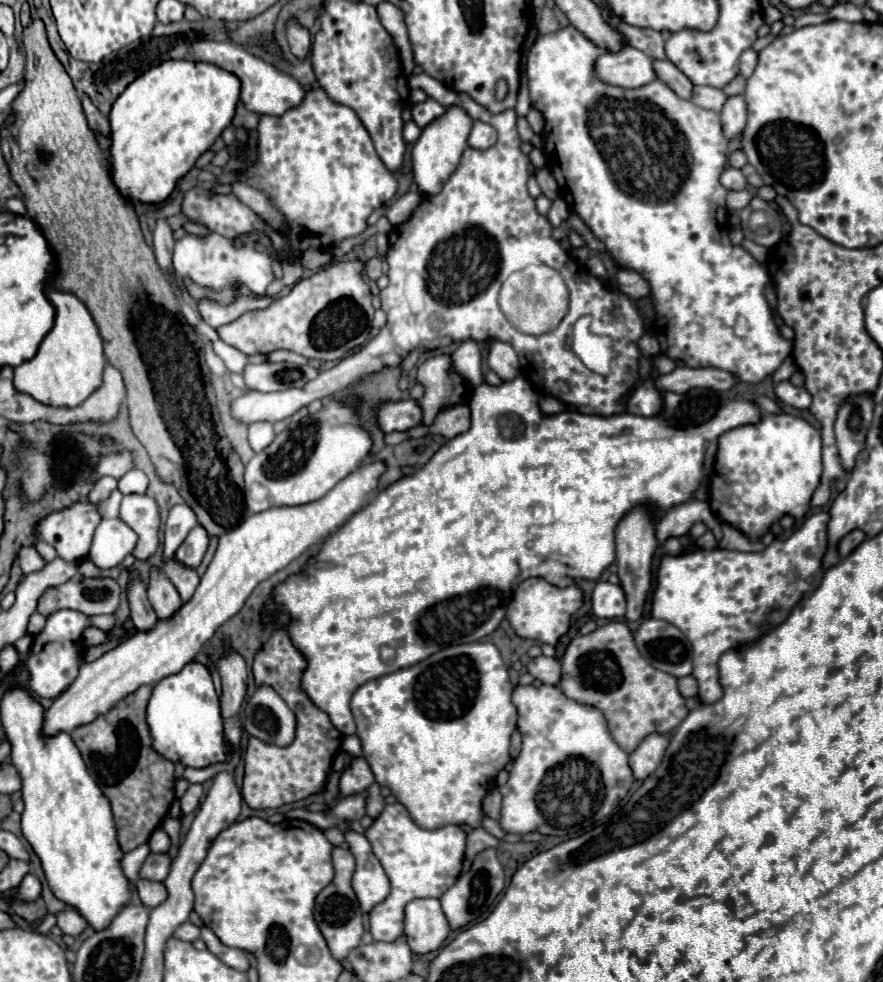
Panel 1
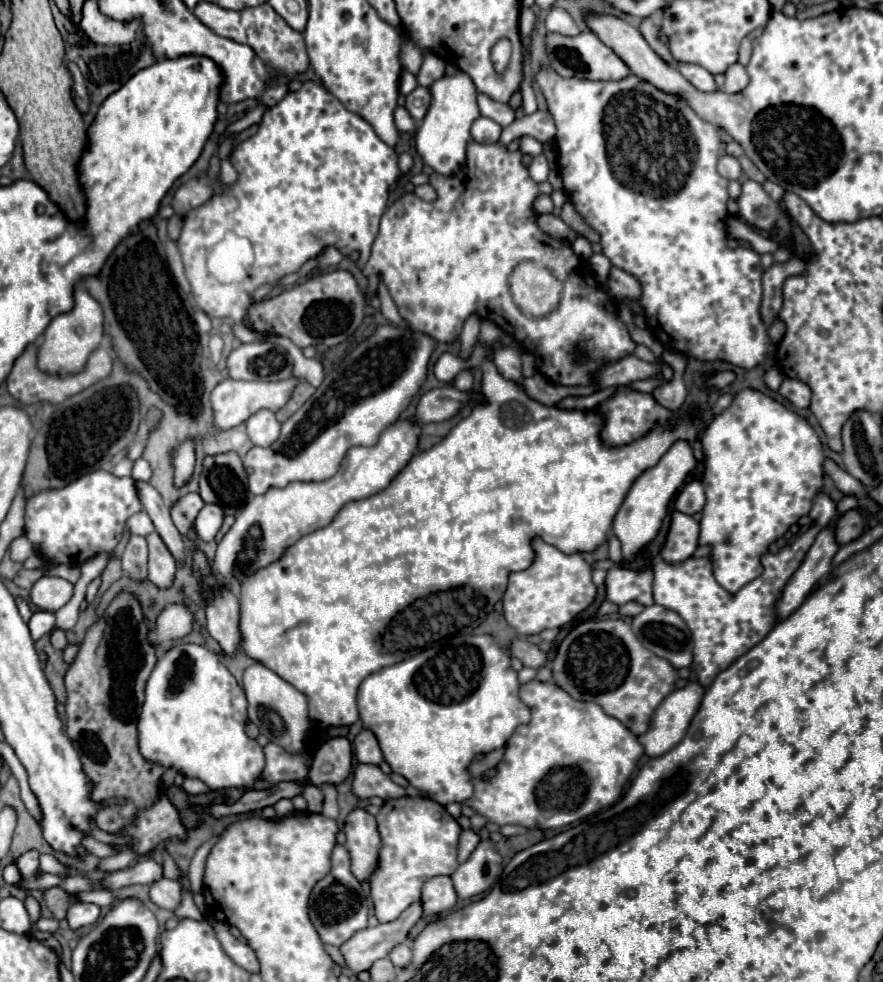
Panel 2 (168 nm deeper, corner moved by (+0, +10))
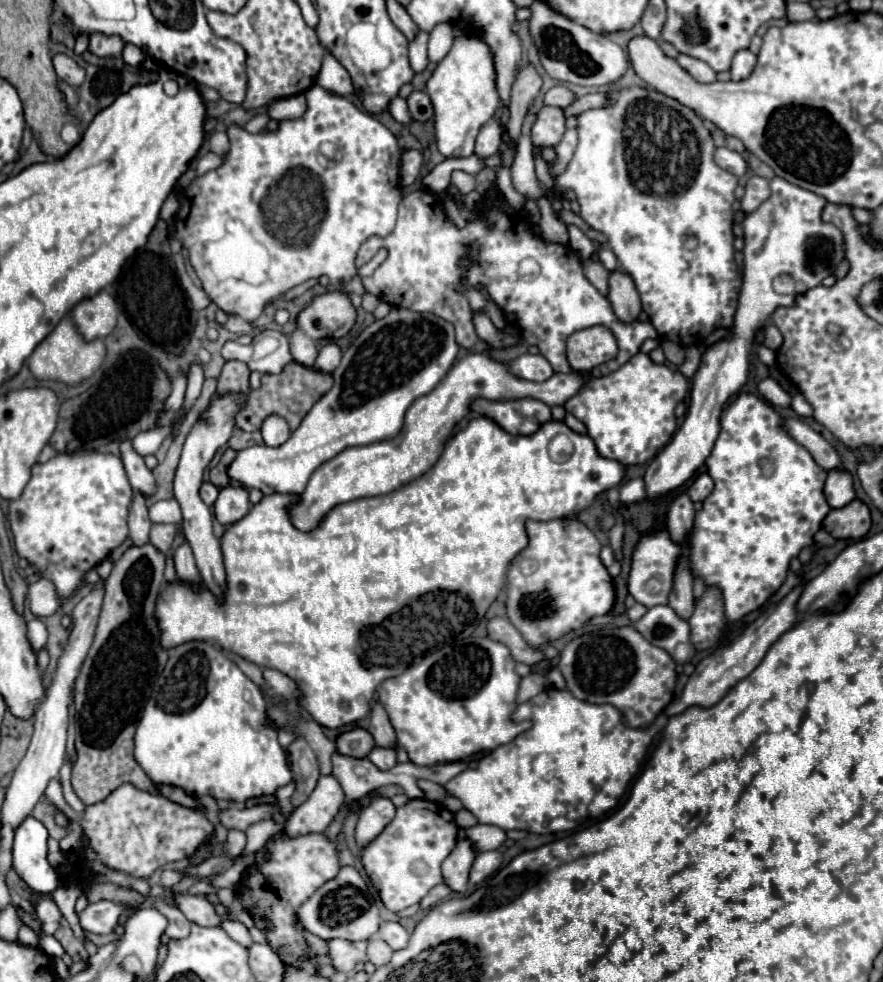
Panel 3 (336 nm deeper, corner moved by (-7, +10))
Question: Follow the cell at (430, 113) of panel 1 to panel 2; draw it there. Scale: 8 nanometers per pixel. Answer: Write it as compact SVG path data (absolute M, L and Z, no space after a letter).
M418 86L406 96L406 110L412 114L416 122L420 122L426 116L428 106L430 106L430 90L424 86Z

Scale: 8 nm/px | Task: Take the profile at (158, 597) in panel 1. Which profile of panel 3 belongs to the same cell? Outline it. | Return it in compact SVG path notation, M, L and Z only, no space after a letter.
M153 524L153 528L151 528L151 544L157 550L161 550L163 554L169 554L175 534L177 534L175 524Z

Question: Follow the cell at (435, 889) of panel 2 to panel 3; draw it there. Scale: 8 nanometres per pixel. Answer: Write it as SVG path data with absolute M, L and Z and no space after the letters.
M463 838L453 848L451 856L443 862L443 878L455 892L465 892L469 886L469 870L475 860L475 844L469 838Z

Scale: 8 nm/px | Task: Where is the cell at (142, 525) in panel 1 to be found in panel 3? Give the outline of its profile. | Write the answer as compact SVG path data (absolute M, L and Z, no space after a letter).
M57 452L53 458L49 458L47 462L43 464L33 464L31 468L31 480L27 482L23 494L15 500L9 500L9 528L13 532L13 538L15 538L15 550L21 558L29 560L29 564L47 580L51 580L57 588L57 596L59 598L67 598L69 594L73 592L79 592L81 586L83 586L83 580L85 580L85 574L95 568L99 562L103 562L109 552L113 548L117 548L127 536L129 536L129 530L127 530L127 514L129 514L129 502L131 502L131 496L133 496L133 488L127 480L127 474L125 474L125 468L123 468L123 462L119 456L115 454L107 454L107 452Z

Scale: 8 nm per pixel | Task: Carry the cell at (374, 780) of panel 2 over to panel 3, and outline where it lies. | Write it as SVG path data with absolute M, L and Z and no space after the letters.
M375 746L369 752L369 760L373 764L377 764L381 770L393 768L397 764L397 750L395 748L379 748L379 746Z

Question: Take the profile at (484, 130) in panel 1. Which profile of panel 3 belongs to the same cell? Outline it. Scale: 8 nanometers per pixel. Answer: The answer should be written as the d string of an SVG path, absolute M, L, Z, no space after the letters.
M491 118L479 132L477 136L477 142L475 142L475 156L485 160L493 154L499 152L499 146L501 146L501 126L499 126L499 120L497 118Z

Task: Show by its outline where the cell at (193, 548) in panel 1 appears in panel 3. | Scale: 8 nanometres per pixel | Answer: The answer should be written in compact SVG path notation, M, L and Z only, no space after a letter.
M229 484L227 488L221 488L219 498L215 500L217 520L225 526L241 520L249 512L249 508L251 508L249 490L243 486L231 486Z

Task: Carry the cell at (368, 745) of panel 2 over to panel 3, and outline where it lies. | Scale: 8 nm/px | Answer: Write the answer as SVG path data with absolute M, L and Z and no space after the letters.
M375 702L375 704L373 704L369 732L373 734L377 746L393 746L393 744L395 744L395 730L393 730L393 724L391 724L389 714L387 714L387 710L383 708L381 702Z

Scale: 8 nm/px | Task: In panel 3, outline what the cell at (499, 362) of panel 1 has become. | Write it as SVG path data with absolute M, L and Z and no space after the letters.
M523 354L517 360L513 360L509 368L519 378L525 378L531 382L545 382L553 376L551 364L547 364L547 360L541 354Z

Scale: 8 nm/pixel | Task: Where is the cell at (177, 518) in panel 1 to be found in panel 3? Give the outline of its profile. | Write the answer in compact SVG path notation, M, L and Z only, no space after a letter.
M203 482L201 484L201 498L207 506L213 506L213 502L217 500L217 494L219 494L219 488L211 482Z

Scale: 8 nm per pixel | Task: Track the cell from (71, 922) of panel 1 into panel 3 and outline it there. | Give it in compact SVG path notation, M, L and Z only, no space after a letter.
M103 900L103 902L89 904L79 914L79 920L81 920L81 926L83 926L85 932L91 932L91 934L111 934L115 930L115 926L119 924L121 912L123 912L123 906L119 906L115 902Z

